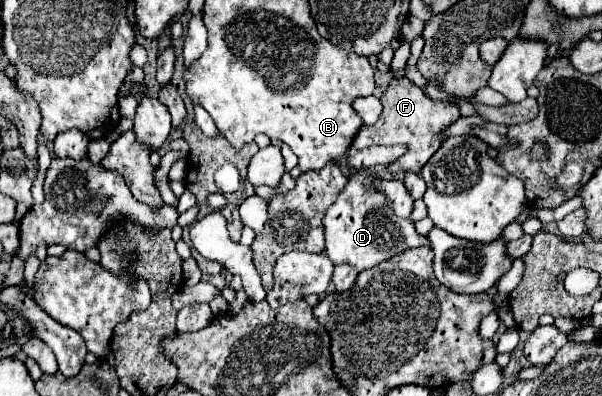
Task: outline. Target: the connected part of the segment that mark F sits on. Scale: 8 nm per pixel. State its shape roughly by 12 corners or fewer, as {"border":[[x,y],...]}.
{"border":[[409,79],[391,81],[379,121],[353,147],[407,145],[389,165],[419,173],[461,117]]}

